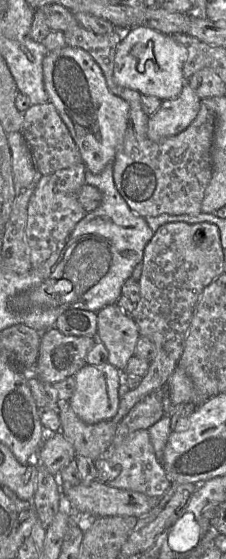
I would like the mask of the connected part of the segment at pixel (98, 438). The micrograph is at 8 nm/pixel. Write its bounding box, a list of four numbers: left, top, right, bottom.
[57,400,118,461]

